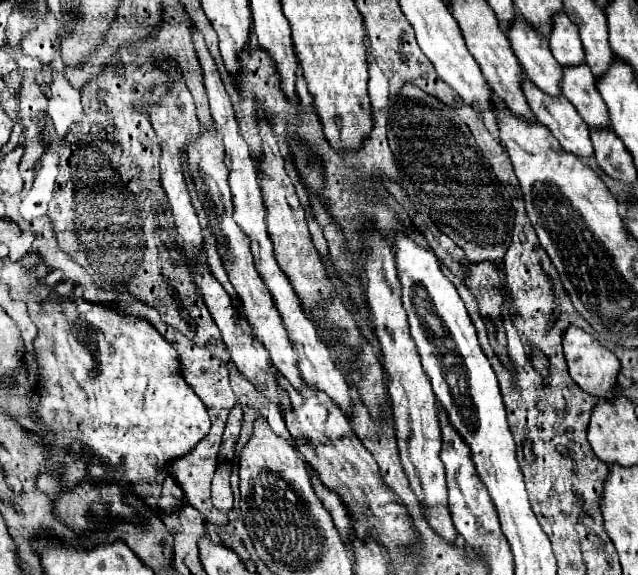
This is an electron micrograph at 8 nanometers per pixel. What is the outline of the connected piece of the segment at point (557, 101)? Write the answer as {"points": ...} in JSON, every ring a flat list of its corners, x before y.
{"points":[[526,77,522,89,536,119,552,131,552,135,560,141,566,153,572,153,582,159,590,159,594,155,588,125,580,119,580,115,564,95,550,97,538,87,534,87]]}

